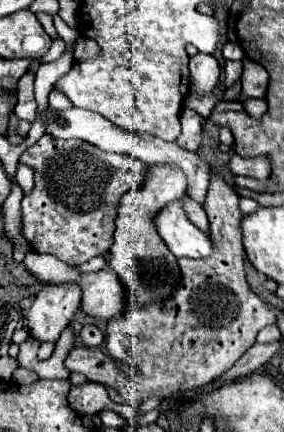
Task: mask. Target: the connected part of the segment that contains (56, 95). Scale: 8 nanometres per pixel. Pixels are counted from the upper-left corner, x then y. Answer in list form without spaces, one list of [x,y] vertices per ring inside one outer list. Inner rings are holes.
[[[53,89],[48,98],[49,107],[54,110],[62,111],[72,107],[69,99],[59,90]]]

